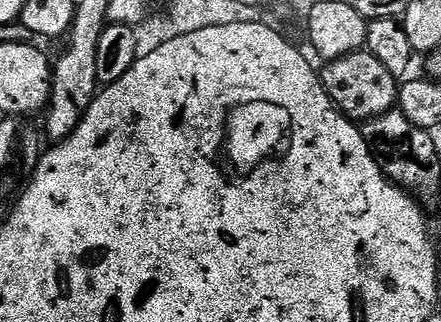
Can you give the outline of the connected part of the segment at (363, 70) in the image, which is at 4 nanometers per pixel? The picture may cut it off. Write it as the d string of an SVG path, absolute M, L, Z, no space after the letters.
M366 49L326 60L322 66L319 80L323 82L325 93L329 93L335 110L356 124L362 125L368 119L376 119L378 115L384 115L396 106L399 83L393 73L389 73L389 69L385 69L385 65L381 65L381 61L377 61L377 57L373 57L373 53Z

